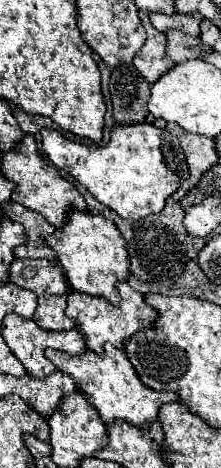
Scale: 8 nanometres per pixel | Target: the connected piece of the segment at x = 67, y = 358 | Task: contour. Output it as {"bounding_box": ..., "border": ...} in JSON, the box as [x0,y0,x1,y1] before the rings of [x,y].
{"bounding_box":[45,344,177,428],"border":[[[105,344],[103,346],[105,352],[103,354],[95,354],[93,350],[87,350],[79,356],[71,356],[67,352],[59,352],[59,350],[45,350],[45,356],[63,372],[69,372],[69,376],[75,380],[77,388],[81,394],[89,396],[91,406],[99,412],[103,422],[113,422],[113,420],[127,420],[133,426],[139,428],[149,428],[149,424],[153,420],[157,420],[157,408],[161,404],[167,402],[177,402],[177,396],[173,392],[167,390],[151,390],[147,386],[143,386],[135,372],[133,366],[127,362],[127,356],[123,352],[123,348],[115,348],[113,344]]]}

